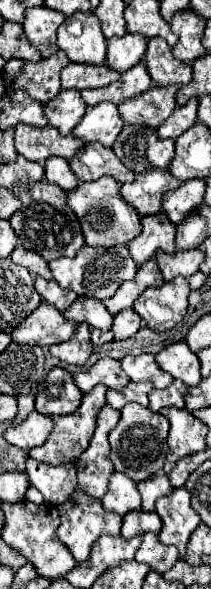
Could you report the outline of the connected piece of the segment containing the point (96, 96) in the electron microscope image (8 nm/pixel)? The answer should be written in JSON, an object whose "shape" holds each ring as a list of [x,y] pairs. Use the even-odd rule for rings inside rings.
{"shape":[[[141,61],[135,67],[131,67],[129,71],[121,73],[121,77],[115,83],[101,87],[101,89],[85,89],[81,93],[81,97],[89,107],[93,107],[101,101],[121,103],[121,101],[127,101],[127,99],[133,99],[133,97],[145,93],[149,87],[151,87],[151,77],[147,75],[145,63]]]}

